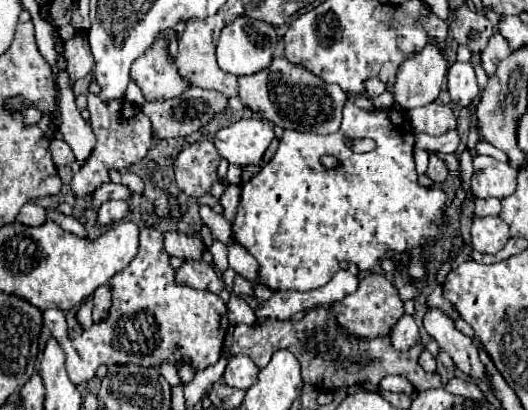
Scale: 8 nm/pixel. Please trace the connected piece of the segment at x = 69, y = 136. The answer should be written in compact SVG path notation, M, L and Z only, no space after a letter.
M54 38L56 42L56 66L58 66L58 106L60 106L60 132L64 134L64 140L72 148L76 160L80 164L86 162L86 158L92 154L96 146L96 136L92 128L84 122L80 110L76 108L74 94L72 94L72 82L66 70L66 58L64 58L64 42L62 38Z

